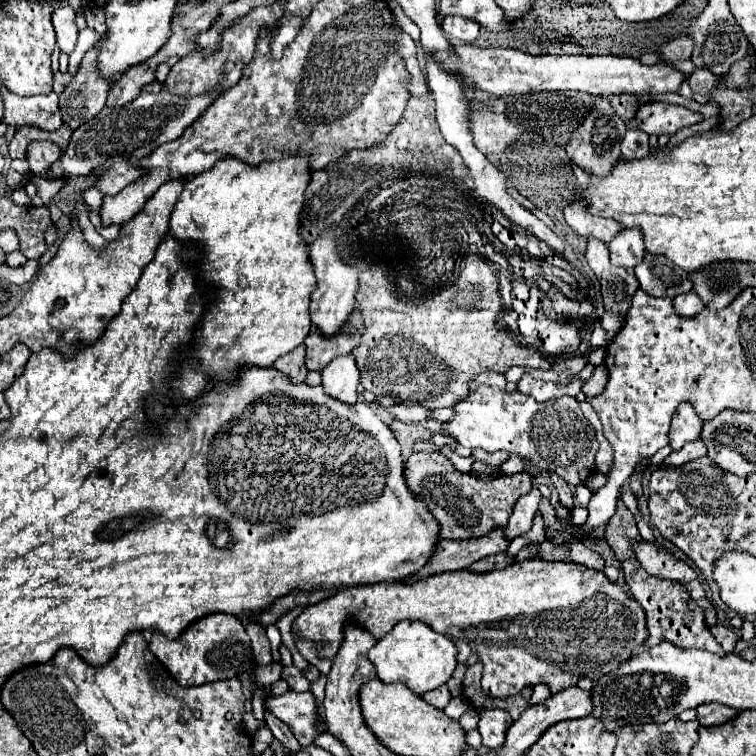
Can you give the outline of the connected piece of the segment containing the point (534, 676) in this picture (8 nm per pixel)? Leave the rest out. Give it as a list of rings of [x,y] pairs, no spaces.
[[[526,559],[520,565],[510,565],[506,569],[496,569],[496,571],[484,573],[484,575],[482,573],[476,575],[476,573],[468,573],[468,571],[448,571],[448,573],[432,575],[432,577],[426,577],[426,579],[420,579],[420,581],[414,581],[414,583],[374,583],[374,585],[360,585],[360,587],[344,587],[336,595],[332,595],[332,597],[328,597],[328,599],[324,599],[320,603],[316,603],[316,605],[306,607],[293,622],[292,633],[300,638],[318,641],[318,657],[320,659],[332,659],[336,655],[338,647],[340,647],[340,641],[342,641],[342,623],[346,621],[348,615],[352,615],[356,619],[356,623],[362,625],[364,629],[368,629],[376,639],[384,637],[398,621],[418,619],[418,621],[424,621],[426,625],[430,625],[438,633],[446,633],[448,637],[468,641],[470,647],[472,647],[472,651],[478,651],[478,659],[484,663],[482,691],[488,697],[498,697],[498,699],[508,699],[512,695],[518,695],[526,685],[536,685],[536,683],[548,683],[550,685],[550,691],[552,693],[558,693],[562,689],[574,687],[580,677],[590,677],[590,679],[596,681],[600,675],[614,671],[622,661],[626,661],[628,657],[632,657],[634,655],[634,649],[638,645],[642,645],[646,641],[646,637],[648,637],[646,617],[644,617],[642,607],[634,599],[628,599],[628,595],[624,591],[620,591],[620,585],[618,583],[612,583],[602,571],[594,571],[594,569],[588,569],[584,565],[576,565],[576,563],[542,561],[542,559]]]

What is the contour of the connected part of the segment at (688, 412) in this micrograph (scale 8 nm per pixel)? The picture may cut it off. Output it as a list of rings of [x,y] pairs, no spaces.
[[[682,403],[676,409],[674,417],[672,417],[672,425],[670,425],[670,447],[674,451],[678,451],[684,443],[698,439],[700,431],[702,431],[700,417],[696,417],[696,411],[692,409],[692,405]]]

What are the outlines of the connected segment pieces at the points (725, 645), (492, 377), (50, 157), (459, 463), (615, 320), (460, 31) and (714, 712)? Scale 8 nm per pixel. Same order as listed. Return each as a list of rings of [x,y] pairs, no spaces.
[[[714,625],[710,631],[712,631],[712,635],[716,637],[716,641],[722,645],[722,649],[724,649],[726,653],[732,653],[734,647],[736,647],[736,643],[740,641],[740,637],[738,637],[730,627]]]
[[[484,371],[484,373],[480,373],[480,375],[470,383],[470,389],[478,389],[480,385],[492,385],[492,387],[504,389],[506,383],[508,383],[508,381],[506,381],[504,375],[494,373],[494,371]]]
[[[34,141],[32,145],[28,145],[28,163],[32,173],[38,173],[44,177],[56,161],[60,161],[60,149],[54,143]]]
[[[444,445],[444,447],[440,447],[438,451],[442,451],[442,453],[446,453],[446,457],[456,465],[456,469],[460,469],[460,471],[470,471],[470,465],[472,465],[472,459],[468,457],[468,459],[464,459],[464,457],[458,457],[448,445]]]
[[[604,313],[600,323],[602,323],[604,331],[606,331],[606,345],[608,345],[612,335],[616,335],[618,329],[624,325],[624,317],[616,317],[616,313]]]
[[[444,17],[440,25],[448,35],[448,39],[456,43],[474,43],[480,33],[480,25],[464,17]]]
[[[704,703],[704,705],[700,705],[696,711],[698,711],[698,721],[700,721],[700,725],[704,725],[704,727],[722,725],[722,723],[726,723],[726,721],[730,721],[732,717],[738,715],[736,709],[726,707],[726,705],[720,705],[720,703]]]

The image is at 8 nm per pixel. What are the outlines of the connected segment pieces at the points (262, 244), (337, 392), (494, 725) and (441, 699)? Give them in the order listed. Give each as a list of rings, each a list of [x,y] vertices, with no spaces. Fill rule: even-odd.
[[[236,157],[220,159],[212,169],[190,177],[170,217],[170,233],[180,241],[198,241],[204,249],[204,265],[200,267],[200,285],[216,291],[216,301],[206,309],[196,329],[196,349],[192,357],[200,359],[202,369],[196,363],[184,367],[180,377],[172,381],[172,397],[176,401],[196,399],[212,383],[210,379],[232,379],[240,365],[272,367],[278,357],[290,353],[302,345],[312,329],[308,317],[308,301],[312,289],[316,289],[316,277],[312,263],[308,261],[308,245],[300,237],[300,209],[304,207],[304,193],[310,181],[310,157],[286,157],[280,161],[264,161],[260,165],[248,165],[236,161]]]
[[[352,355],[336,357],[330,365],[322,369],[324,391],[342,403],[356,403],[358,383],[360,383],[360,371]]]
[[[484,709],[480,711],[478,731],[482,735],[482,743],[488,749],[498,749],[504,743],[506,731],[512,725],[512,717],[504,709]]]
[[[440,685],[438,689],[424,693],[422,697],[424,697],[430,705],[434,705],[434,707],[438,707],[438,709],[444,709],[444,707],[448,705],[448,701],[450,701],[450,691],[448,691],[446,685]]]

